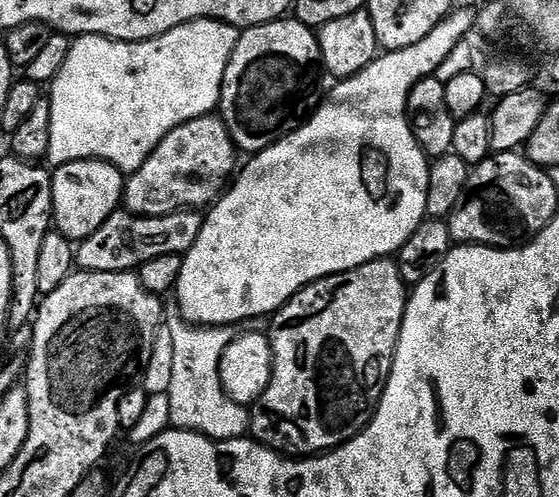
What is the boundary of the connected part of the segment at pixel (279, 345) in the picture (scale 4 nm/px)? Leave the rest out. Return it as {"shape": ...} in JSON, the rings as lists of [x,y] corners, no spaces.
{"shape":[[[391,258],[365,262],[348,272],[338,272],[332,276],[315,280],[308,288],[301,289],[288,304],[284,304],[278,312],[270,317],[269,337],[272,350],[272,376],[268,388],[250,409],[250,435],[259,443],[264,444],[266,448],[272,448],[274,452],[288,458],[310,458],[324,452],[330,452],[332,448],[338,448],[340,444],[352,440],[370,422],[371,415],[375,412],[375,408],[379,405],[379,399],[383,396],[393,366],[393,358],[397,350],[397,342],[401,334],[403,315],[407,309],[408,299],[409,285],[401,278],[398,263]]]}

